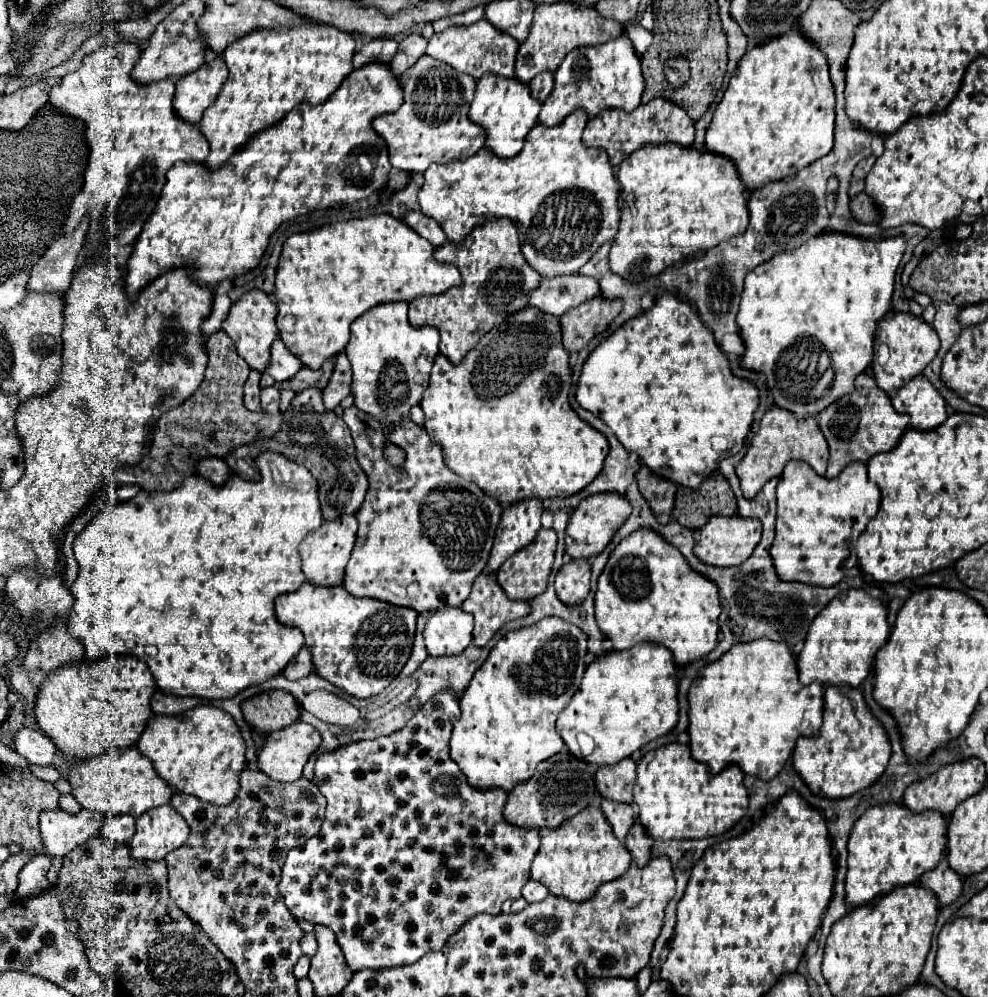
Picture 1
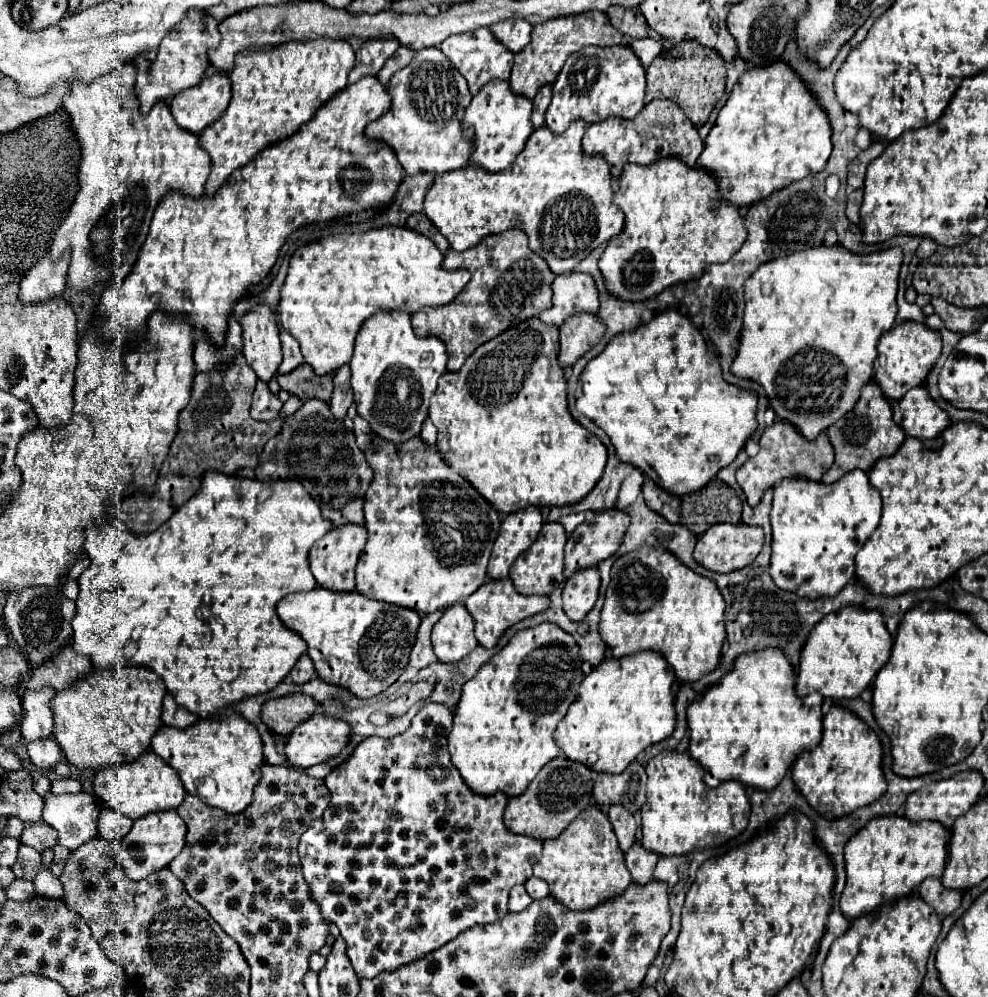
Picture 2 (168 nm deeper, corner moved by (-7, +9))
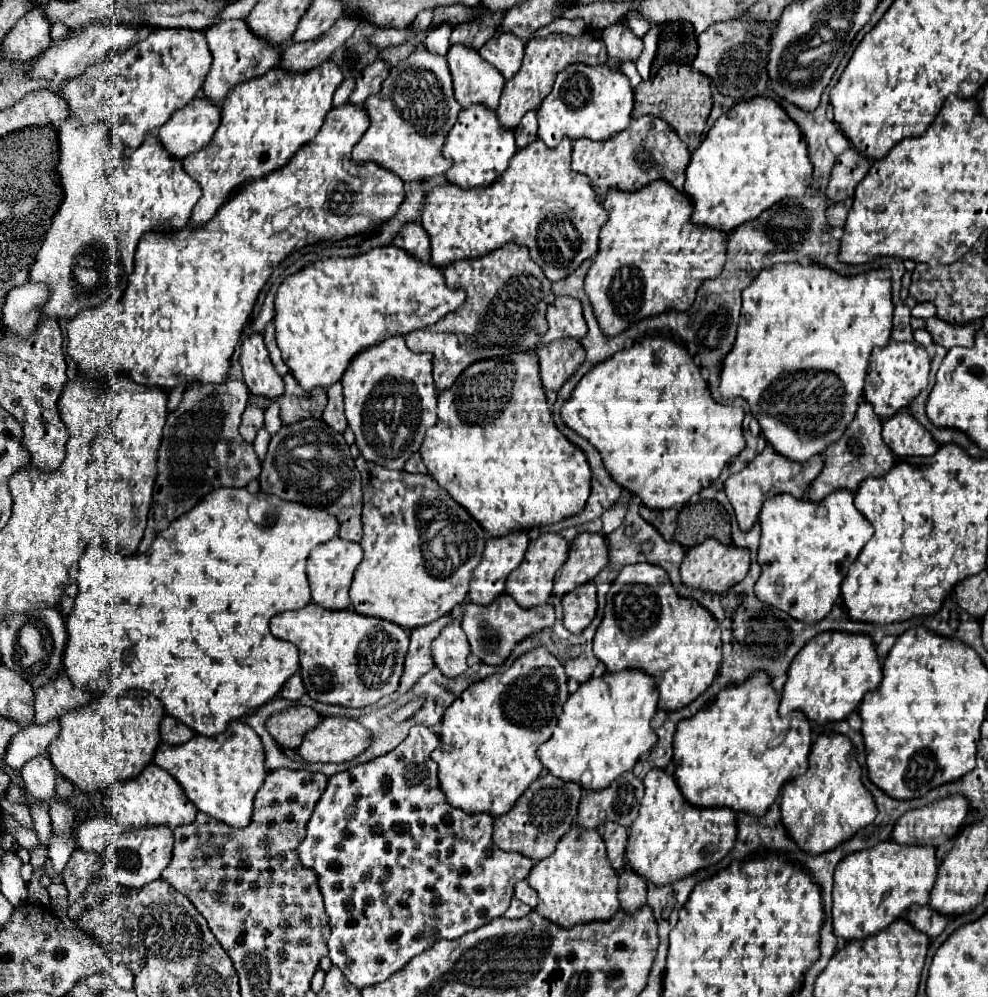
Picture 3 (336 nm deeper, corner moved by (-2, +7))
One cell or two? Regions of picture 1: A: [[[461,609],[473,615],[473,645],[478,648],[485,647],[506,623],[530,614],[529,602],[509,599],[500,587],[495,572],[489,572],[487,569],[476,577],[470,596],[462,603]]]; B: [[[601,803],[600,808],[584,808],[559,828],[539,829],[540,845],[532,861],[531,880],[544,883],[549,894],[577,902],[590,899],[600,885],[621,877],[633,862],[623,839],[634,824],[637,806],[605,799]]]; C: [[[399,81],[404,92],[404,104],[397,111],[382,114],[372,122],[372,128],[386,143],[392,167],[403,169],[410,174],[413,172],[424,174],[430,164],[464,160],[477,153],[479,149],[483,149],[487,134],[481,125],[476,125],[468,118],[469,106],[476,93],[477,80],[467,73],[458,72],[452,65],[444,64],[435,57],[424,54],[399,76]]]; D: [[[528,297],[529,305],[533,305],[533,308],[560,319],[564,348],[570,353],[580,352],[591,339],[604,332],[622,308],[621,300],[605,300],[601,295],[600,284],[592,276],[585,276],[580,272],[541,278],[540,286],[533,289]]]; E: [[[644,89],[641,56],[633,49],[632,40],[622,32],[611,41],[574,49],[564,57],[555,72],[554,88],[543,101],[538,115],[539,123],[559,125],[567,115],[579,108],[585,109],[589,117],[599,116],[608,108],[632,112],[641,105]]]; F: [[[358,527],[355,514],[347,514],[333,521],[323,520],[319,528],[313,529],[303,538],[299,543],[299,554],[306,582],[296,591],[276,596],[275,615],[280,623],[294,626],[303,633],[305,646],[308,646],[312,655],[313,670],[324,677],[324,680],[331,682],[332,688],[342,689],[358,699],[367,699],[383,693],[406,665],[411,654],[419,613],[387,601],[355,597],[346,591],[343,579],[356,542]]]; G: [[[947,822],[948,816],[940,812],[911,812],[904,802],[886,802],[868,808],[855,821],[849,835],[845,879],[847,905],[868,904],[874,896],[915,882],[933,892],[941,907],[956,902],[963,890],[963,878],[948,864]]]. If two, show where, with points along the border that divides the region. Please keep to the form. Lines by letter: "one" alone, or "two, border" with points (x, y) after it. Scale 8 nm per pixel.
A: one
B: two, border (601, 807), (601, 811), (611, 826), (613, 834), (622, 841)
C: one
D: two, border (600, 294), (598, 293), (591, 299), (571, 307), (558, 317)
E: one
F: two, border (306, 581), (322, 585), (342, 585)
G: two, border (945, 856), (933, 868), (927, 870), (919, 878), (919, 881)

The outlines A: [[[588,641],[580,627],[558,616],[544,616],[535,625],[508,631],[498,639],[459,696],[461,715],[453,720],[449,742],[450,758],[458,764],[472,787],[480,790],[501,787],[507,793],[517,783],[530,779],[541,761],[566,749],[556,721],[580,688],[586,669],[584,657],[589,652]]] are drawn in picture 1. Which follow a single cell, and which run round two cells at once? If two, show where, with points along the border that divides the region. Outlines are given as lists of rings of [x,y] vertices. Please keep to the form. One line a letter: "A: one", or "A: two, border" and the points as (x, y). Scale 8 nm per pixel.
A: one

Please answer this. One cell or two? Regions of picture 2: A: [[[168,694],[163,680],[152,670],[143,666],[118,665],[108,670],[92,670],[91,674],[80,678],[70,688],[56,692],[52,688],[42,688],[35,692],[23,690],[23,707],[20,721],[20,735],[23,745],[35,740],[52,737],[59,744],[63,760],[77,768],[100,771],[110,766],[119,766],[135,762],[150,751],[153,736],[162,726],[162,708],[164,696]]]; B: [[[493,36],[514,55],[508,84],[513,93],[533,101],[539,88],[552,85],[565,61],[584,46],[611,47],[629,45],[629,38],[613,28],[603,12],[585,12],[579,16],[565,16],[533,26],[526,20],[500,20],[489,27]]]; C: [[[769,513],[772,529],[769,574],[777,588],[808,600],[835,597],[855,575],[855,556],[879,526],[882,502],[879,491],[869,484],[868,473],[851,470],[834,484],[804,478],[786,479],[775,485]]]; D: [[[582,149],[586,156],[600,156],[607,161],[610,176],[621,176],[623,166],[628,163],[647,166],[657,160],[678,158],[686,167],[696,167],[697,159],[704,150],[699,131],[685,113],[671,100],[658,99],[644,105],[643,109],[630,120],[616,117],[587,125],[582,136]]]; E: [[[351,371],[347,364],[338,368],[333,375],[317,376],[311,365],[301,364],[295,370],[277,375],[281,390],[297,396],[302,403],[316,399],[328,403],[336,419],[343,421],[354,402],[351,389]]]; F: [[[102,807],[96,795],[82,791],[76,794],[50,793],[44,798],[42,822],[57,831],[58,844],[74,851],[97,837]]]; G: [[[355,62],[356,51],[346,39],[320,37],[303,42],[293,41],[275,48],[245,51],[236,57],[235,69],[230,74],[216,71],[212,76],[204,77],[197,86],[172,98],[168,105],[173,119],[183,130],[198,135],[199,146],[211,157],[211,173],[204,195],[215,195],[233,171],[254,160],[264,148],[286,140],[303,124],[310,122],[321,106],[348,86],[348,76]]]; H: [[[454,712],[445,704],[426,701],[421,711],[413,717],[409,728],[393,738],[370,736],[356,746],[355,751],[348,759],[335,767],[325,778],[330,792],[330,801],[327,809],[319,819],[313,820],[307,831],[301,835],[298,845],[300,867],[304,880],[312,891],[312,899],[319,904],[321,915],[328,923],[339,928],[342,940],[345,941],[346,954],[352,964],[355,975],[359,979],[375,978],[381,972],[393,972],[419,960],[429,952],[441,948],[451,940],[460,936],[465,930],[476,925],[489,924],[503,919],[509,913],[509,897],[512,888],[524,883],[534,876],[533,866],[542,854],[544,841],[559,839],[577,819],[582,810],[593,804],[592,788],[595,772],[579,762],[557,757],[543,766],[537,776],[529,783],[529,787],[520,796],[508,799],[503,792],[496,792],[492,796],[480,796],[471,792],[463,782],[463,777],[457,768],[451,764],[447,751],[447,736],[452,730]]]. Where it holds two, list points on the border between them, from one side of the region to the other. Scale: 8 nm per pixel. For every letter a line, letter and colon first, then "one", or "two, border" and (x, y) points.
A: two, border (56, 692), (51, 701), (51, 709), (53, 711), (52, 736)
B: two, border (533, 26), (527, 45), (513, 54)
C: one
D: one
E: two, border (332, 375), (332, 389), (328, 403)
F: one
G: two, border (228, 74), (231, 94), (227, 107), (214, 122), (197, 134)
H: two, border (508, 799), (502, 816), (506, 828), (515, 834), (529, 835), (543, 841)

